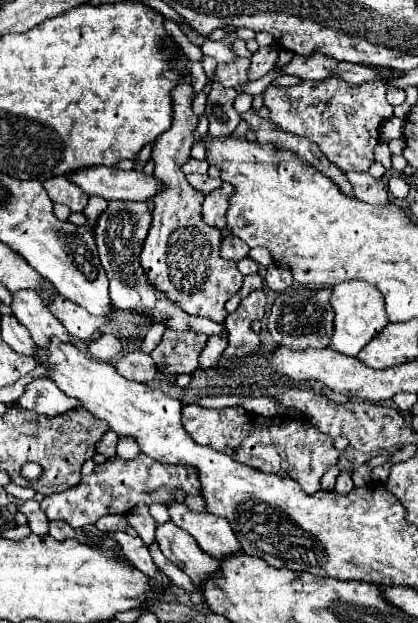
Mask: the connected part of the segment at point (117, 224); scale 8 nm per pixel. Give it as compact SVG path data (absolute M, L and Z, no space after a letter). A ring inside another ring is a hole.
M114 201L108 203L108 209L98 217L98 227L96 227L96 241L98 241L98 255L102 261L102 267L108 273L108 281L110 281L110 301L116 309L128 309L128 311L142 311L148 313L154 321L160 319L168 319L168 327L172 329L192 329L192 331L200 331L204 335L212 335L218 333L222 335L224 325L222 323L214 323L210 319L202 319L202 317L194 317L184 313L182 309L178 309L178 305L174 305L164 291L156 289L144 267L140 265L140 253L142 253L142 243L148 235L152 223L152 215L146 207L146 203L132 203L132 201Z

